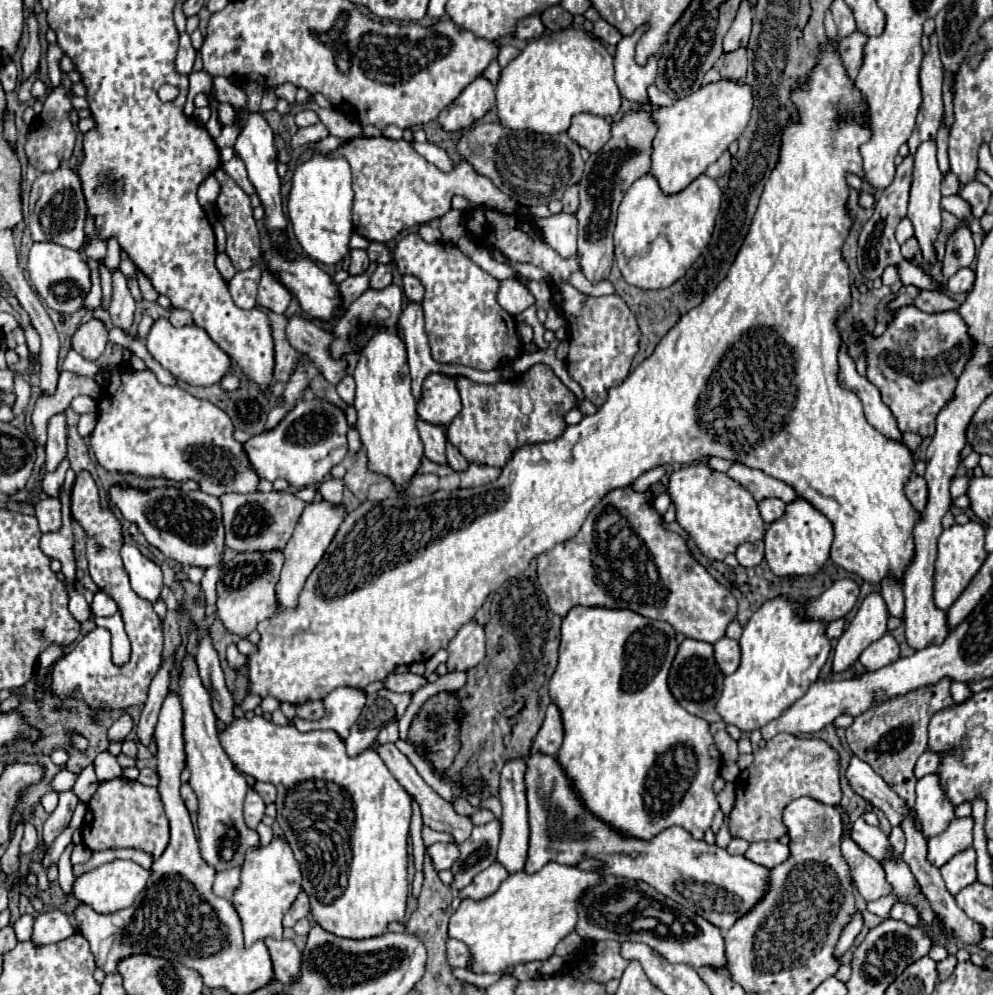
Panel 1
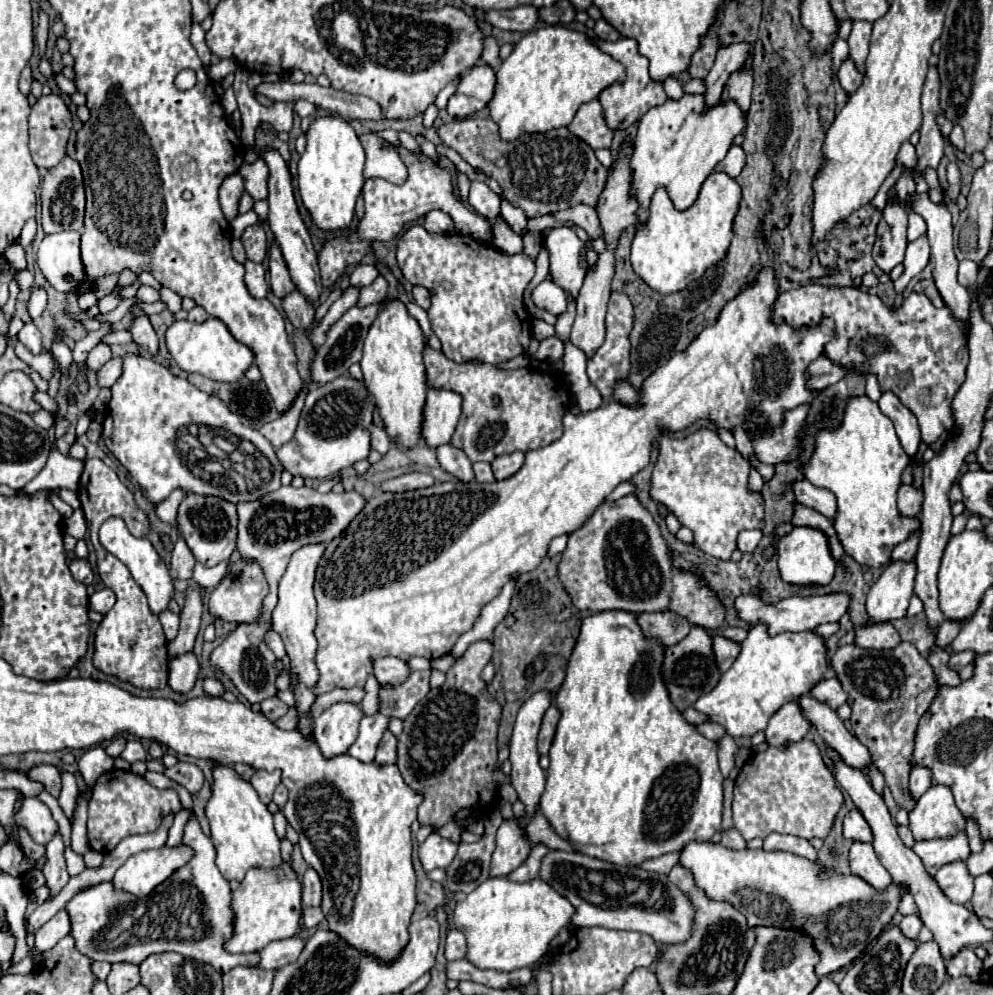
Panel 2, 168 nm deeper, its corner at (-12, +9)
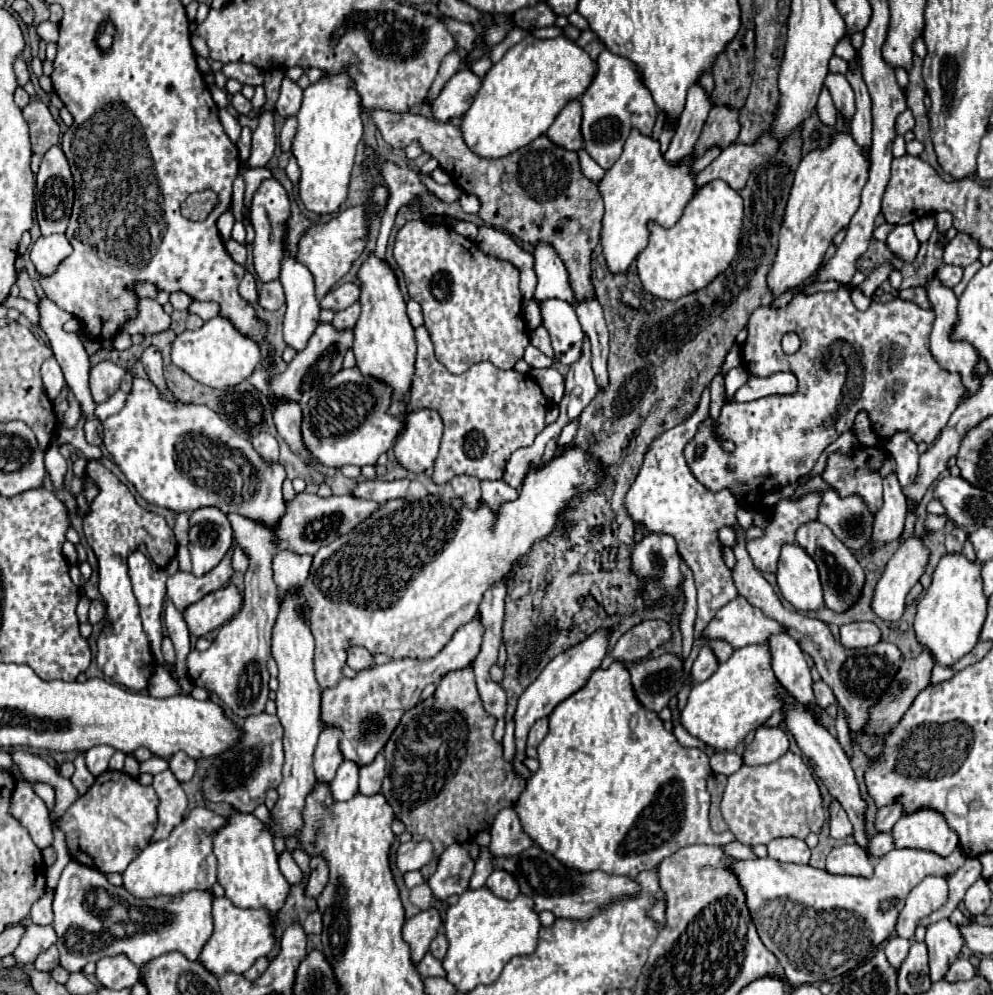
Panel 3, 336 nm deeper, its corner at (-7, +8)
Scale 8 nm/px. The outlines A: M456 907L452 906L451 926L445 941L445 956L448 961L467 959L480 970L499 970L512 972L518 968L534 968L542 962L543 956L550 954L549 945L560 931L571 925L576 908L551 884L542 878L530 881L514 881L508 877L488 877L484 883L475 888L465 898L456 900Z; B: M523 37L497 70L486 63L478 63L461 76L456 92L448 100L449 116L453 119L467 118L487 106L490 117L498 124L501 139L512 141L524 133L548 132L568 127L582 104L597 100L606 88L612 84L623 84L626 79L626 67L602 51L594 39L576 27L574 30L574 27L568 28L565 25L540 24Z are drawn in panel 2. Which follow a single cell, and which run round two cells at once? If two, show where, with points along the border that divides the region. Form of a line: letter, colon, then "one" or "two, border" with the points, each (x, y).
A: two, border (452, 927), (454, 926), (465, 938), (465, 958)
B: two, border (496, 70), (495, 90), (487, 106)

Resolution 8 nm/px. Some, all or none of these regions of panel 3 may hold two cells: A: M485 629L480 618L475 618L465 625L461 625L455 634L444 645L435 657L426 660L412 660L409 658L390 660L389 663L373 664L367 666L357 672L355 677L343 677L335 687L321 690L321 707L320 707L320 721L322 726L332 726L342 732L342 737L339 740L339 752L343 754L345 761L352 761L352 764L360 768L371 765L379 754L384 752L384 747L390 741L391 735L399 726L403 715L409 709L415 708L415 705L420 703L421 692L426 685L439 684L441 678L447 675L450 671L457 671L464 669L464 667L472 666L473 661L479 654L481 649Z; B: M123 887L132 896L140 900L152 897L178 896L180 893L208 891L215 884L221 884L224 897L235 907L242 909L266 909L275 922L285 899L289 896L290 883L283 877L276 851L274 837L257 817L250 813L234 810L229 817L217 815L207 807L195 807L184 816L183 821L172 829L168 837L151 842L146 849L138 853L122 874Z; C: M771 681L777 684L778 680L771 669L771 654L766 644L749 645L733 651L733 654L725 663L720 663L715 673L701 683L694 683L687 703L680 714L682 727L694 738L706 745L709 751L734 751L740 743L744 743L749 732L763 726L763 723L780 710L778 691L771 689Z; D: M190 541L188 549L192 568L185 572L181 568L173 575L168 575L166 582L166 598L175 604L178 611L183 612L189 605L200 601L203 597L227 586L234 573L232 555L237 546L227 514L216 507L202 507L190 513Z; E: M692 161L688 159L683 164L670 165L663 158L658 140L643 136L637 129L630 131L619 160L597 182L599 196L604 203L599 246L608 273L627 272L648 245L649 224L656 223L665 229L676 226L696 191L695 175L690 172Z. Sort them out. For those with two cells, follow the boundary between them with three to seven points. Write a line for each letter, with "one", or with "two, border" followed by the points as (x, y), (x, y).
A: one
B: two, border (226, 817), (226, 822), (213, 836), (212, 854), (215, 858), (215, 874), (218, 883)
C: one
D: two, border (233, 540), (220, 561), (207, 572), (200, 576), (190, 573)
E: one

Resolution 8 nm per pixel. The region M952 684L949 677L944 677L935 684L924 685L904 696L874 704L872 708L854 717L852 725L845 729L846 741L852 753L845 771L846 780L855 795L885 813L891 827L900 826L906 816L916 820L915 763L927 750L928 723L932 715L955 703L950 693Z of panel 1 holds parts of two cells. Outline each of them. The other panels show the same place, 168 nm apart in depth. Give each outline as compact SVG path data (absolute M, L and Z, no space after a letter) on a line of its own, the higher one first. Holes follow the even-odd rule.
M944 677L935 684L924 685L904 696L874 704L872 708L854 717L852 725L845 729L851 753L868 763L886 781L888 787L904 800L910 811L915 806L915 763L928 747L928 723L934 713L955 703L950 693L952 684L949 677Z
M852 754L845 777L855 795L871 803L874 808L881 809L889 819L891 827L900 826L904 817L911 816L916 820L915 810L908 810L904 800L888 787L886 781L874 772L874 769Z

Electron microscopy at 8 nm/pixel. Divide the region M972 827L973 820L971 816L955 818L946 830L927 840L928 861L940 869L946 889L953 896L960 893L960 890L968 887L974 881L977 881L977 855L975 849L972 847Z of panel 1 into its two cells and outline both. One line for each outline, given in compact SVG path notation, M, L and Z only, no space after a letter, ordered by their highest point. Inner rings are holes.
M971 816L952 820L946 830L927 840L928 861L939 868L956 854L972 847L972 827Z
M968 847L939 867L942 880L951 895L957 895L960 890L977 881L976 861L975 849Z

